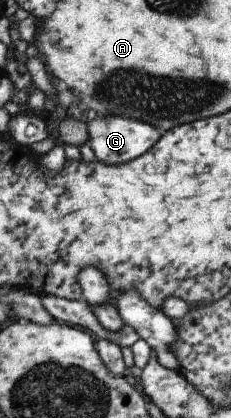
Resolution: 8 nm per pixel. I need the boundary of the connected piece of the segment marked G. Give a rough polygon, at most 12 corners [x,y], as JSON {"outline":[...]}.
{"outline":[[122,115],[92,119],[96,161],[122,165],[144,155],[161,130]]}

